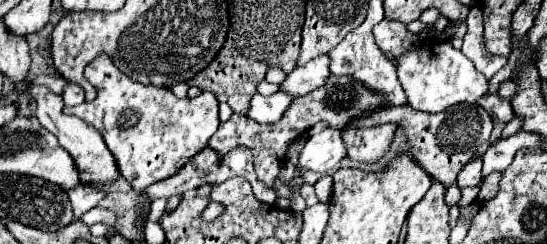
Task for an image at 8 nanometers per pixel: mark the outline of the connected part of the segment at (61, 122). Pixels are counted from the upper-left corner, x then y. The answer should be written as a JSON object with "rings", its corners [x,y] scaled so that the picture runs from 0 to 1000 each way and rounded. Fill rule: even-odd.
{"rings":[[[57,348],[57,389],[60,389],[64,422],[68,422],[64,480],[71,488],[75,520],[82,520],[90,545],[97,545],[104,561],[108,594],[133,643],[133,660],[137,660],[137,676],[144,693],[148,750],[174,758],[174,750],[199,750],[207,734],[218,734],[210,643],[199,627],[199,611],[196,611],[188,561],[177,545],[177,529],[170,529],[166,512],[155,512],[155,496],[148,496],[144,480],[119,471],[112,389],[101,389],[97,373],[90,373],[90,357]]]}

